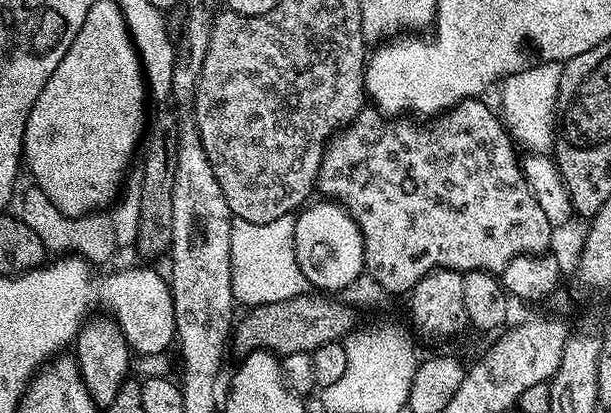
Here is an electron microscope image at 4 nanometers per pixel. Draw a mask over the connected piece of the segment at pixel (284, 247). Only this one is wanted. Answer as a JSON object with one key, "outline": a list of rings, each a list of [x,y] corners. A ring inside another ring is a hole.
{"outline":[[[293,215],[276,218],[276,222],[267,224],[234,220],[230,265],[232,266],[232,294],[239,305],[246,304],[247,309],[259,308],[262,304],[275,304],[284,302],[288,298],[296,298],[307,291],[308,283],[296,262],[294,253],[294,221]]]}

